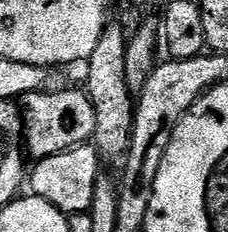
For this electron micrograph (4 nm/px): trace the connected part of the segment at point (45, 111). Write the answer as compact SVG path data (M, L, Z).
M83 89L56 90L53 94L48 93L25 94L22 98L23 141L26 143L27 153L31 157L33 154L33 159L36 160L91 143L96 132L94 104Z

